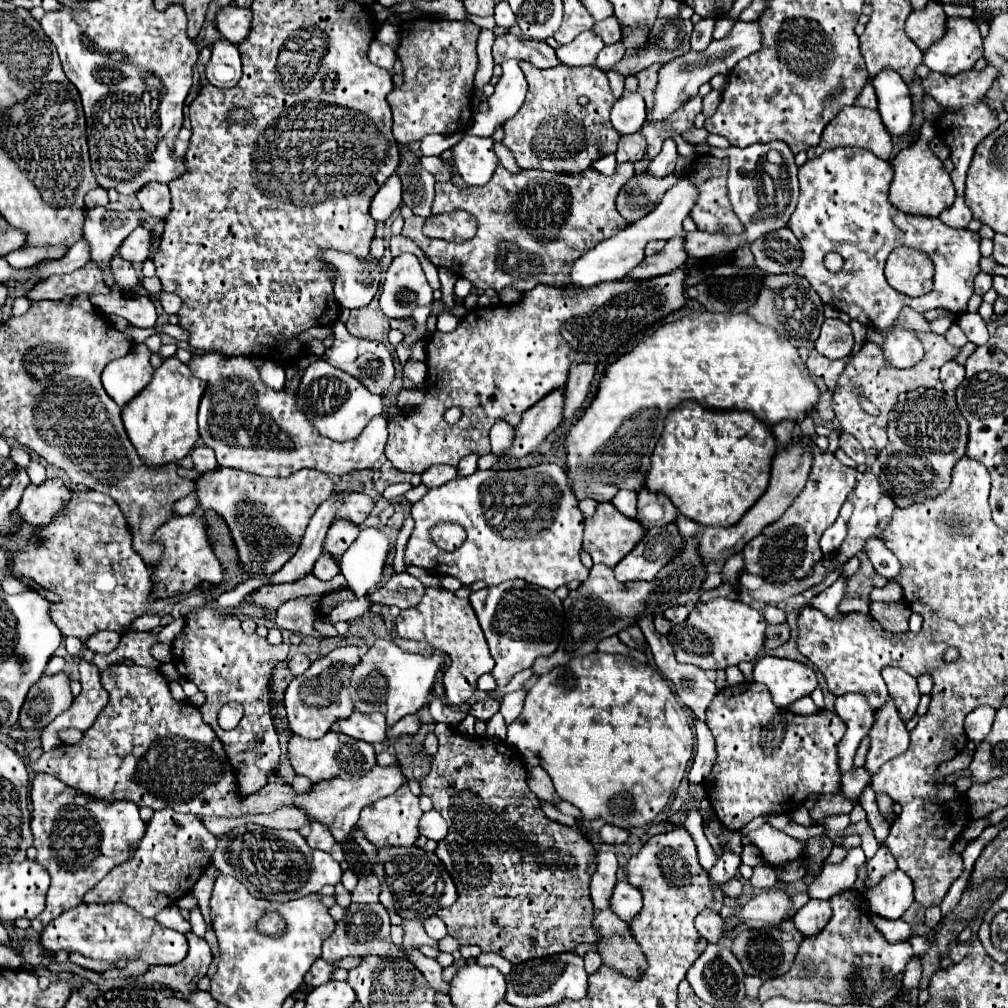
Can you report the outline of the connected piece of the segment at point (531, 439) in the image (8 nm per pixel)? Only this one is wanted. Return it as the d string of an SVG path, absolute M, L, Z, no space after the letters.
M565 387L555 389L553 393L545 395L537 405L533 405L529 411L525 411L521 425L515 429L515 443L511 451L503 457L495 457L491 453L479 457L477 467L479 469L491 469L497 461L509 459L509 457L525 457L533 453L541 441L557 429L561 423L561 401L565 401Z

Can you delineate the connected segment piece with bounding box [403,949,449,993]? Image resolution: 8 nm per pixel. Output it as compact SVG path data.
M405 949L403 955L405 955L405 959L409 959L409 961L425 975L425 979L429 981L429 985L431 985L435 991L449 993L449 983L445 983L443 977L441 977L443 967L441 967L435 959L425 957L419 949Z

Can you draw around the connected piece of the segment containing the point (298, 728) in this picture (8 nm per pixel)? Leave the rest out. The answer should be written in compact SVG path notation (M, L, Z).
M357 645L337 647L329 655L313 661L303 675L295 677L289 683L283 703L285 703L291 733L305 739L321 739L337 719L349 717L355 711L349 699L349 677L357 663L359 663Z

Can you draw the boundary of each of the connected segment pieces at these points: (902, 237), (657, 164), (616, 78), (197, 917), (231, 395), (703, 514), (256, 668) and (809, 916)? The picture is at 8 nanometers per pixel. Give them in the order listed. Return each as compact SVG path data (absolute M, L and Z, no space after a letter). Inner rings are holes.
M837 147L837 149L827 149L823 155L819 155L813 161L807 161L801 169L799 169L799 185L801 185L801 195L799 195L799 203L795 213L789 219L789 229L795 233L795 237L801 241L801 249L803 249L803 259L801 259L801 269L797 271L799 275L803 275L811 287L819 293L821 301L827 305L833 305L839 311L845 311L851 319L859 321L859 323L867 323L875 329L891 329L889 337L883 343L883 351L885 351L885 359L899 367L911 367L917 361L921 361L923 357L923 345L919 339L915 339L913 333L905 333L905 329L895 329L895 319L899 315L899 309L903 305L913 307L919 314L923 314L933 308L941 307L948 309L956 314L966 312L969 297L974 292L974 278L979 273L979 233L973 233L969 229L953 229L947 227L943 221L935 219L935 217L923 217L923 215L907 215L897 211L889 199L887 199L887 191L889 191L889 183L893 179L893 169L887 161L875 157L871 151L867 149L859 149L859 147ZM895 247L915 247L921 249L925 253L929 253L929 257L933 259L935 267L937 267L937 279L935 279L935 287L931 293L921 297L907 297L903 293L897 293L895 289L891 289L891 285L887 283L883 269L885 269L885 259L889 257L889 253ZM827 253L839 253L845 261L843 269L839 273L831 273L825 269L823 265L823 257Z
M665 139L663 149L661 149L661 153L651 161L649 171L651 171L655 177L665 177L665 175L669 175L669 173L675 171L677 159L679 159L677 143L675 143L673 139Z
M609 71L607 77L609 77L609 85L611 85L613 95L619 99L623 95L623 75L617 75L617 71Z
M199 909L191 911L189 923L191 923L191 931L197 933L197 937L205 937L205 921L203 921L203 915L201 915Z
M203 353L195 355L189 361L189 371L197 375L197 379L207 381L201 405L199 405L199 435L207 447L211 447L217 455L221 467L233 467L247 473L255 473L261 477L289 477L299 469L317 469L327 475L347 475L363 469L371 469L373 463L383 455L387 443L387 417L377 415L369 425L361 431L361 435L353 441L331 441L329 437L321 437L313 423L307 421L305 413L297 407L295 389L269 389L259 381L259 369L253 365L251 357L225 357L223 353Z
M683 401L665 421L663 435L651 457L647 489L665 493L679 513L695 523L731 527L765 493L775 451L773 431L757 417L753 421L753 413L715 411Z
M199 607L187 613L185 627L175 637L173 645L173 663L183 679L189 679L197 685L197 689L205 695L205 703L201 707L203 721L211 725L217 733L229 761L239 779L239 791L243 797L259 791L267 783L267 775L277 771L279 765L279 741L271 719L269 707L269 679L271 671L277 663L287 659L289 645L269 645L267 639L257 633L247 635L241 629L241 621L235 613L225 613L217 609ZM237 701L243 703L245 715L241 723L233 731L225 731L217 725L217 713L223 703Z
M811 899L803 909L799 909L799 913L793 917L795 927L805 935L817 935L821 933L821 929L829 923L831 919L831 907L829 901L819 901L819 899Z

